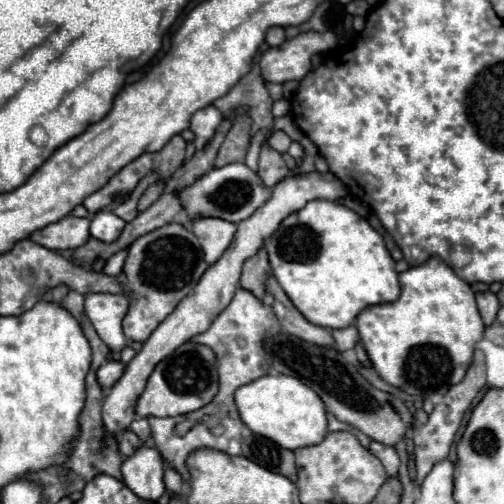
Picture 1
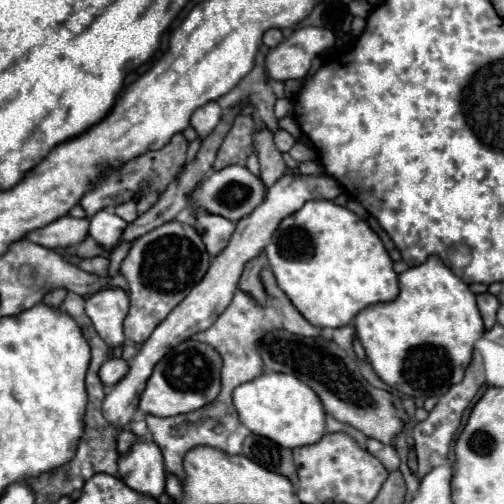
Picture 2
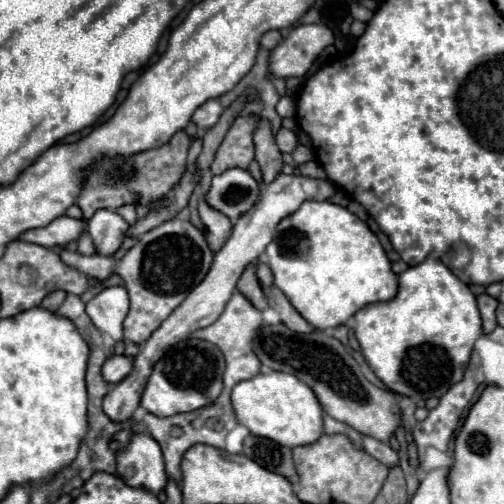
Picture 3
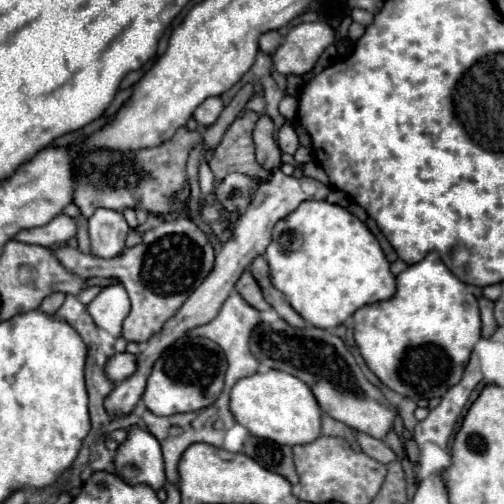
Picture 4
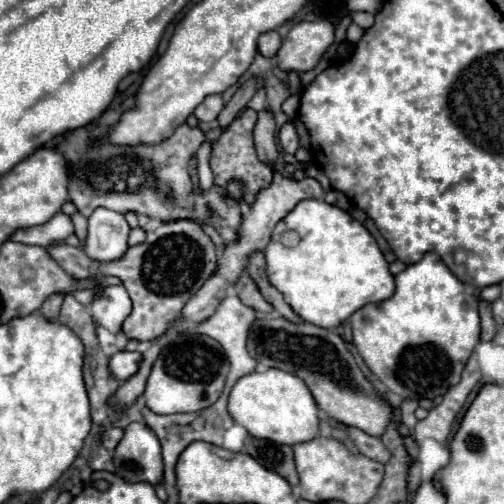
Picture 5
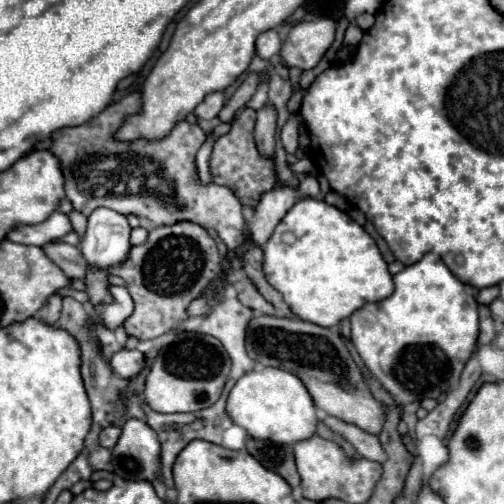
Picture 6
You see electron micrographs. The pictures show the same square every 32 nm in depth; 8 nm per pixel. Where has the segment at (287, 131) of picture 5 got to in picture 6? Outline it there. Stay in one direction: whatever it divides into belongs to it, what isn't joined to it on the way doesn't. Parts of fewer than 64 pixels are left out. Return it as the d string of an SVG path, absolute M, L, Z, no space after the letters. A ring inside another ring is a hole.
M292 114L288 118L288 122L282 126L282 132L280 132L280 140L284 144L284 150L288 154L294 154L296 148L298 148L298 116Z

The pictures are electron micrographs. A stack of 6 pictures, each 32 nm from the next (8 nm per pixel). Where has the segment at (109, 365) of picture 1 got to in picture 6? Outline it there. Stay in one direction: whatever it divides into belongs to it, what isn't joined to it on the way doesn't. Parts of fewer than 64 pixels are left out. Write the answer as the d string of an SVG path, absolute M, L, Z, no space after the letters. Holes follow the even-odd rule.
M118 350L112 358L110 358L110 368L120 376L120 378L132 378L140 372L140 368L144 366L144 354L138 350Z

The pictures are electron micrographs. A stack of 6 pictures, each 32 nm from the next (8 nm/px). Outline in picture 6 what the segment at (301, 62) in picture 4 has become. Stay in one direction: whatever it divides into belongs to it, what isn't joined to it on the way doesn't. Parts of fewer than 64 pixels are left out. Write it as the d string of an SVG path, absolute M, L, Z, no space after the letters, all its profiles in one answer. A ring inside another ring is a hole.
M318 18L312 22L296 24L280 50L280 62L288 68L310 70L334 42L336 22L330 18Z

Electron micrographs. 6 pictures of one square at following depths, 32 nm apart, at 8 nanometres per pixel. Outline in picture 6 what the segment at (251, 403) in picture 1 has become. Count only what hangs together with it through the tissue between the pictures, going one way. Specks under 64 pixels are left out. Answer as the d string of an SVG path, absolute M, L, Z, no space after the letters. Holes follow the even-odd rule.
M264 368L244 374L230 390L226 412L232 416L232 422L242 426L252 438L272 440L276 444L308 440L316 434L318 426L316 406L310 392L304 388L304 382L298 376L292 376L292 372L280 368Z

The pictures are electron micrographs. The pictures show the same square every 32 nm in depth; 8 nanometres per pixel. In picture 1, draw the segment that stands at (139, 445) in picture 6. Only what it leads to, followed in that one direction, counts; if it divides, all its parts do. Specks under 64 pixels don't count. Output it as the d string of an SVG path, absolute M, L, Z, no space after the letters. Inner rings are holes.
M142 446L134 456L122 462L124 484L146 502L158 502L158 498L166 492L162 474L164 464L156 448Z

